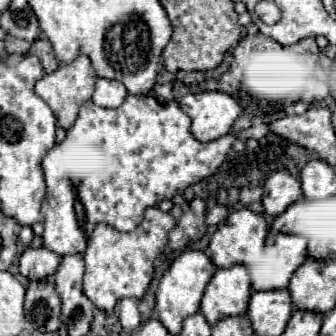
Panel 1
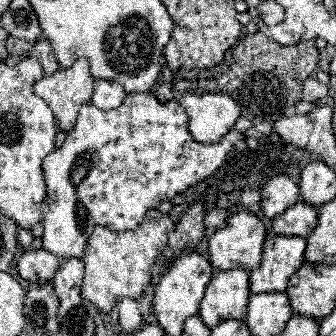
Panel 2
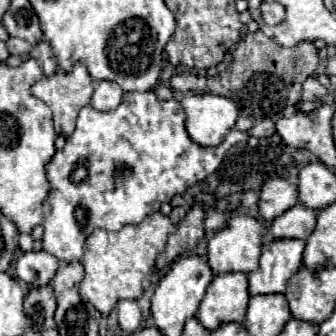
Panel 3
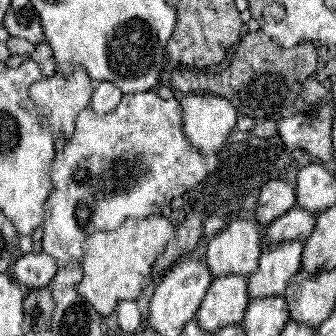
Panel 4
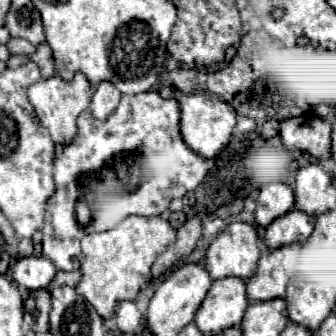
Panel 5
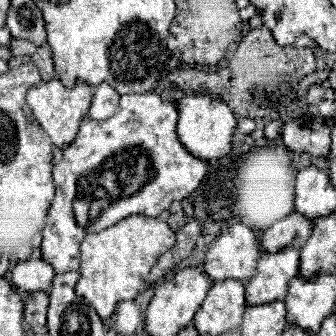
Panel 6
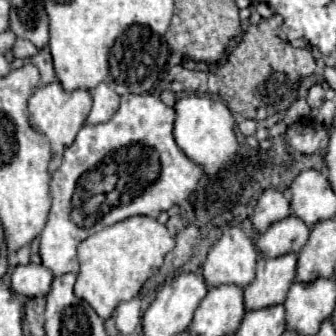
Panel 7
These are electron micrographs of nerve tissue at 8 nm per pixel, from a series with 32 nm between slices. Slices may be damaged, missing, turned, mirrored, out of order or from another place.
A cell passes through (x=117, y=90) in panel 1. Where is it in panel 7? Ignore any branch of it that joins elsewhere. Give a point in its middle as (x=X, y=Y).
(x=106, y=100)

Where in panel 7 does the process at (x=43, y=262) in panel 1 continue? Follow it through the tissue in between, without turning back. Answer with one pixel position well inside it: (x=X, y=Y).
(x=33, y=281)

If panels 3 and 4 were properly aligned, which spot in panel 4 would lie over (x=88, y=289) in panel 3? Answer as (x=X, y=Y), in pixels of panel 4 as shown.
(x=88, y=289)

